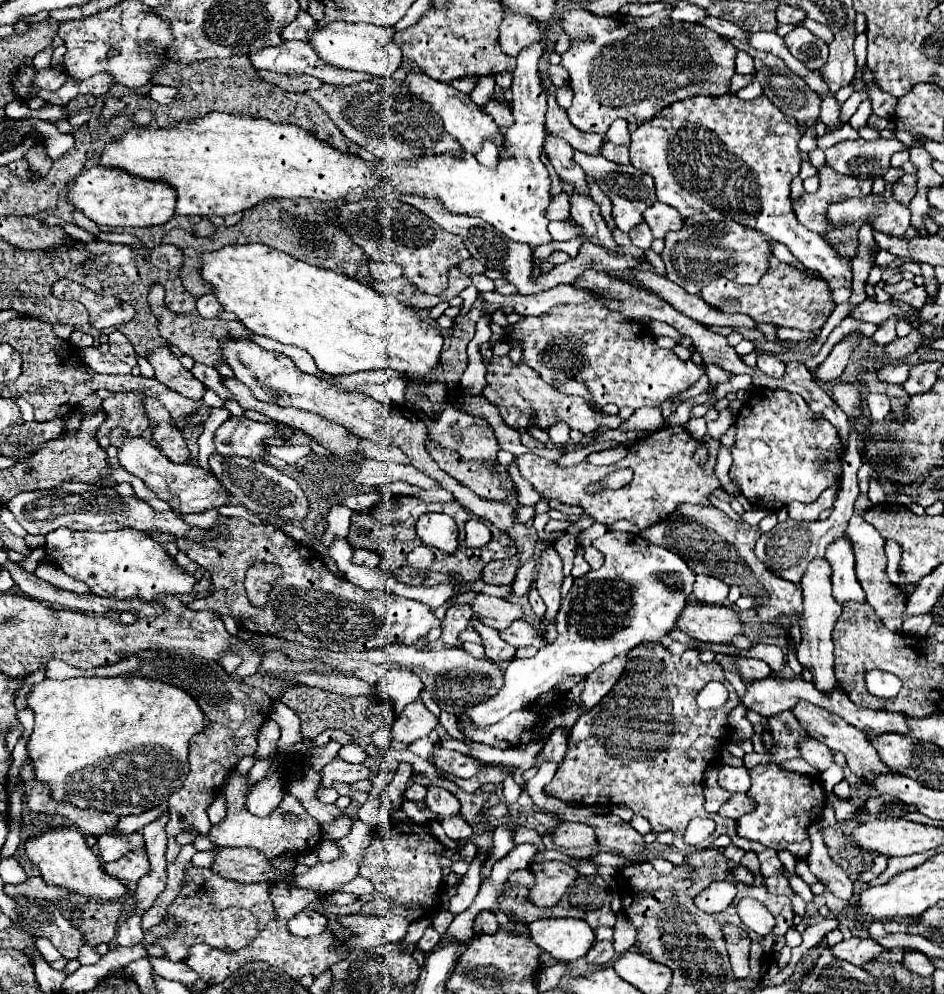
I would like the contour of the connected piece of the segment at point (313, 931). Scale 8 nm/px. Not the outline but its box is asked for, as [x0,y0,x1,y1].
[288,909,328,937]

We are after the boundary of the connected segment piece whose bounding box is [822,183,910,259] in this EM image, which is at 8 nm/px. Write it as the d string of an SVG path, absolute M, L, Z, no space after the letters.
M892 183L886 185L882 195L866 195L862 199L850 199L850 201L842 201L840 205L830 205L830 209L826 209L826 221L830 221L830 225L834 225L834 229L830 229L828 233L824 233L824 241L828 245L832 245L840 255L854 259L856 257L856 249L858 249L858 229L864 223L870 223L872 231L882 231L882 233L890 233L892 237L902 237L902 233L910 227L910 211L908 207L904 207L902 203L898 203L892 197Z

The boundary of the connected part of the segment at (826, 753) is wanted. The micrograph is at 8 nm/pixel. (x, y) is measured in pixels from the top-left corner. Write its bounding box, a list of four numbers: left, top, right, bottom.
[800,739,834,771]

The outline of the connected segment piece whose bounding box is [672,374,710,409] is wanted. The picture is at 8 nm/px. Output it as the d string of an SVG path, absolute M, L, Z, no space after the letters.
M703 375L692 387L690 387L685 392L681 393L674 399L674 403L672 403L672 409L676 409L678 407L678 401L682 401L682 399L696 397L701 393L704 393L710 386L708 376Z

